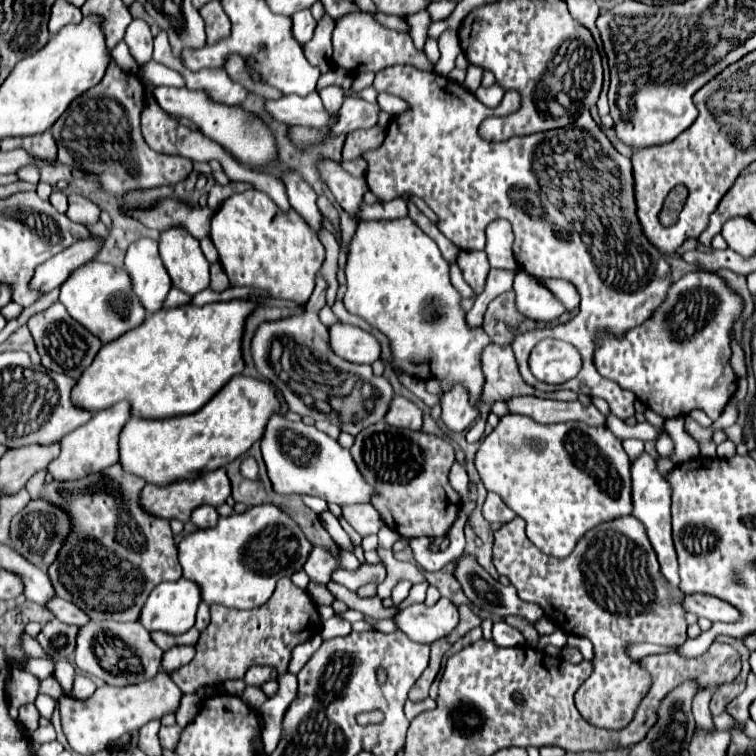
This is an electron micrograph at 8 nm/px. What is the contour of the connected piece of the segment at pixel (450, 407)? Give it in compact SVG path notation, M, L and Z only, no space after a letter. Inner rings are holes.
M453 387L449 393L443 393L441 409L443 409L441 421L453 433L465 431L473 423L473 419L479 415L479 411L475 411L469 405L467 391L463 387Z

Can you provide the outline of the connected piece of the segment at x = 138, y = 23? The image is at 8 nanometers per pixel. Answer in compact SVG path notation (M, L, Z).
M133 19L125 31L125 43L131 49L131 55L137 59L139 65L147 63L153 53L153 35L143 19Z

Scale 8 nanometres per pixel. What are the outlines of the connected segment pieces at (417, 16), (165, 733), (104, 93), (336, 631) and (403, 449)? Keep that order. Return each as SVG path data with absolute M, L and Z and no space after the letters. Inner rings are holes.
M423 9L423 11L413 13L413 15L409 15L409 17L403 17L403 19L405 19L405 23L409 25L409 35L411 35L415 47L423 49L425 39L427 39L427 29L429 29L429 25L433 23L429 11Z
M173 725L173 727L161 727L161 731L159 731L161 747L163 747L163 749L169 749L169 751L175 751L175 749L177 749L179 737L181 737L181 727L179 727L179 725Z
M111 59L105 77L95 87L79 95L51 127L59 147L59 163L91 175L103 191L115 197L135 189L153 189L185 181L193 167L191 161L157 153L145 143L141 135L143 107L145 87L141 79L125 73L115 59Z
M333 615L331 619L325 619L321 623L321 637L333 639L333 637L345 637L351 633L351 623L339 615Z
M385 421L365 427L349 449L363 479L373 487L373 507L387 527L401 537L441 537L449 531L459 511L459 497L447 481L449 467L455 463L453 447L423 431L397 429Z

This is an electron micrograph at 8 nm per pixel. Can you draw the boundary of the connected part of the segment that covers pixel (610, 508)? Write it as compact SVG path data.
M507 413L505 417L499 419L499 425L481 441L481 447L475 455L475 467L481 475L481 481L485 483L485 489L487 491L495 491L497 495L501 495L501 499L507 503L507 507L511 507L519 517L525 519L527 523L527 537L545 553L545 555L551 555L551 557L557 557L557 559L563 559L567 555L571 555L571 551L575 549L577 541L593 527L597 527L599 523L603 521L611 521L615 517L623 517L623 515L629 515L631 513L631 473L629 473L629 459L627 459L627 453L621 445L621 439L615 437L607 427L591 427L587 423L581 423L581 421L567 421L567 423L549 423L549 425L543 425L543 423L537 423L535 419L527 417L527 415L513 415L513 413Z

